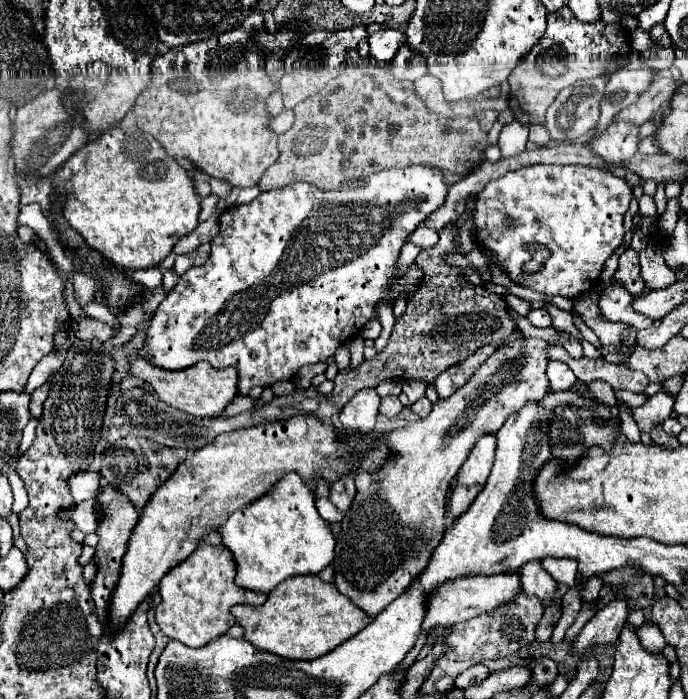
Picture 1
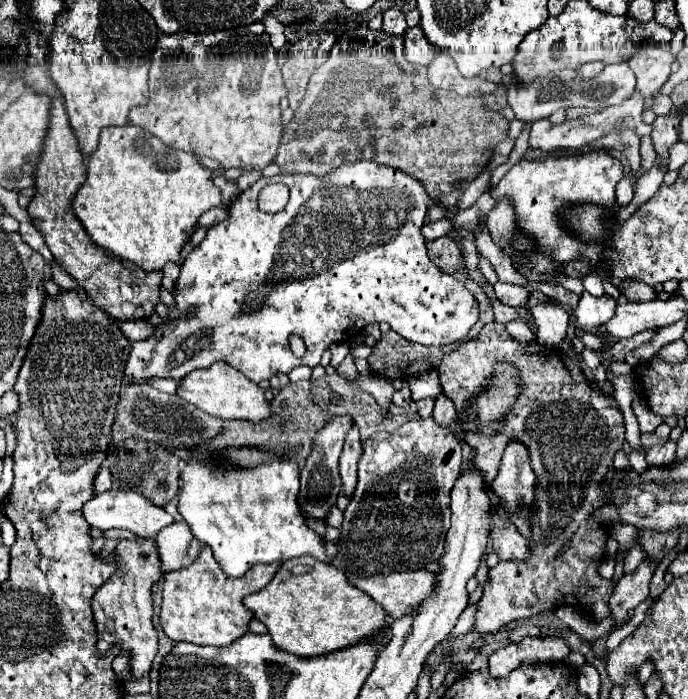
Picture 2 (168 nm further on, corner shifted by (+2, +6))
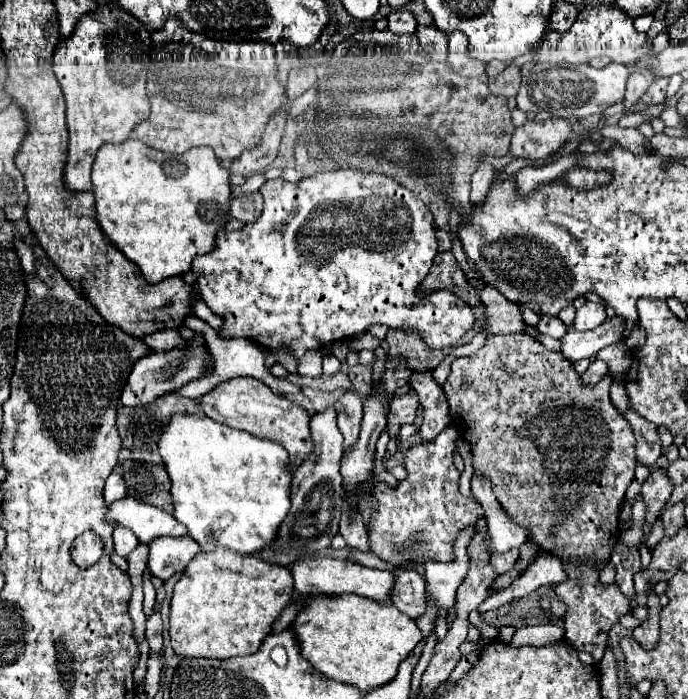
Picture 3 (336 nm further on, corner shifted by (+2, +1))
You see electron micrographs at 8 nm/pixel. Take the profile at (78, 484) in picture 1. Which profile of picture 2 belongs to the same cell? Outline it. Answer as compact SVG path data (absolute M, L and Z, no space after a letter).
M102 468L102 470L98 472L96 480L94 480L94 490L96 490L96 494L98 494L98 492L106 492L106 490L110 490L110 488L112 488L112 474L110 474L106 468Z

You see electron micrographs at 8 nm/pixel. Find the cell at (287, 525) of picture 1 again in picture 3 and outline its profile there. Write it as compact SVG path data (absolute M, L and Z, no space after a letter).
M174 415L164 429L158 447L172 481L174 517L188 529L188 535L202 547L202 551L226 547L240 555L260 555L268 545L276 541L278 527L290 511L292 491L292 471L288 453L282 445L266 439L256 439L246 431L216 423L206 415Z

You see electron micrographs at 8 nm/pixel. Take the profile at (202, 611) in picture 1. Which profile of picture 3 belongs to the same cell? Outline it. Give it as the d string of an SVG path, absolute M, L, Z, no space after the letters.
M216 549L214 553L198 553L178 579L170 605L170 643L180 657L208 657L230 659L236 655L250 655L258 651L262 639L270 633L270 627L278 613L292 601L292 571L284 565L266 563L254 557L238 557L228 549Z

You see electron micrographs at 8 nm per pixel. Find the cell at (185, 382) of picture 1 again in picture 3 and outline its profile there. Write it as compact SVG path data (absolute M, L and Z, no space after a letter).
M254 377L228 379L224 383L220 383L218 387L214 387L210 393L202 395L198 401L202 405L202 411L210 419L224 423L232 429L248 431L254 437L276 441L282 447L286 447L286 451L290 453L292 471L298 469L302 465L302 461L308 457L308 453L312 451L312 439L310 439L310 429L308 429L310 415L302 407L292 403L290 399L286 399L282 395L274 395L268 385L264 385L262 381L258 381Z

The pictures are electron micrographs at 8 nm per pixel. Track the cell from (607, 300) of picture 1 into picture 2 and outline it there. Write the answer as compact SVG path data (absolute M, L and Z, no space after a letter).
M584 292L576 306L576 316L582 326L598 328L614 316L614 310L616 310L616 300L612 300L610 296L604 294L604 296L596 298L596 296Z

